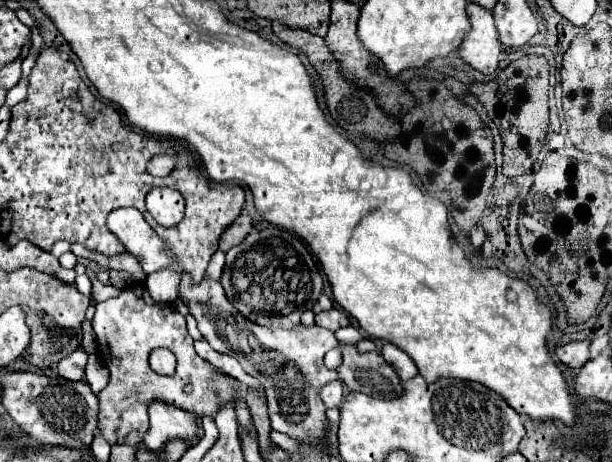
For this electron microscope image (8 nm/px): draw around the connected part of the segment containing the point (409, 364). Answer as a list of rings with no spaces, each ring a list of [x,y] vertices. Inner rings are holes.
[[[384,342],[384,346],[382,346],[382,356],[384,356],[384,360],[396,370],[396,374],[400,376],[400,380],[406,382],[406,380],[418,376],[416,364],[410,360],[410,356],[408,356],[406,352],[402,352],[400,348],[396,348],[394,344]]]

